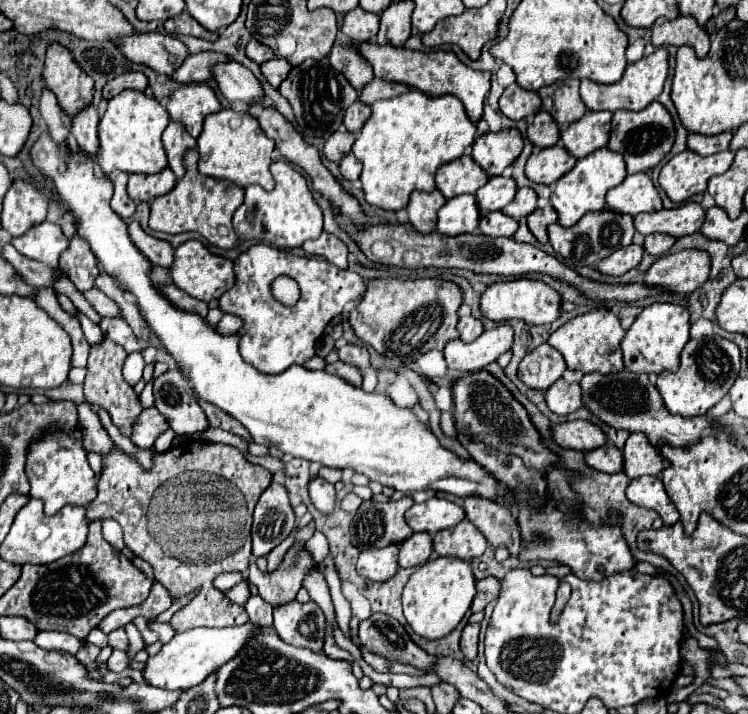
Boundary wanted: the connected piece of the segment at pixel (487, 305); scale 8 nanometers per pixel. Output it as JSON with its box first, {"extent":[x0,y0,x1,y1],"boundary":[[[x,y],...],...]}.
{"extent":[481,280,561,324],"boundary":[[[513,280],[491,284],[481,296],[481,312],[489,320],[505,322],[511,318],[525,320],[527,324],[551,324],[561,316],[561,296],[541,280]]]}

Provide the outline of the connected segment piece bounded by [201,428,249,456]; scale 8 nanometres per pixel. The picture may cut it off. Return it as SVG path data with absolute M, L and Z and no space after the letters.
M209 428L207 434L201 436L203 440L211 440L211 442L225 442L225 444L231 444L231 446L237 446L245 456L247 456L247 448L249 444L237 436L237 434L231 434L231 432L225 432L225 430L217 430L217 428Z

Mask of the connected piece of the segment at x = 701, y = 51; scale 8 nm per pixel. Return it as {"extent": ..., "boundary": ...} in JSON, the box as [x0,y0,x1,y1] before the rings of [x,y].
{"extent":[651,16,709,58],"boundary":[[[677,16],[675,20],[667,20],[667,18],[659,18],[653,26],[651,26],[651,44],[653,46],[683,46],[689,44],[695,48],[699,58],[705,58],[709,52],[709,34],[705,32],[703,26],[695,24],[695,20],[691,20],[691,16]]]}

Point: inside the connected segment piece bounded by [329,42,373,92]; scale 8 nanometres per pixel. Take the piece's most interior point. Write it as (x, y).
(344, 59)

